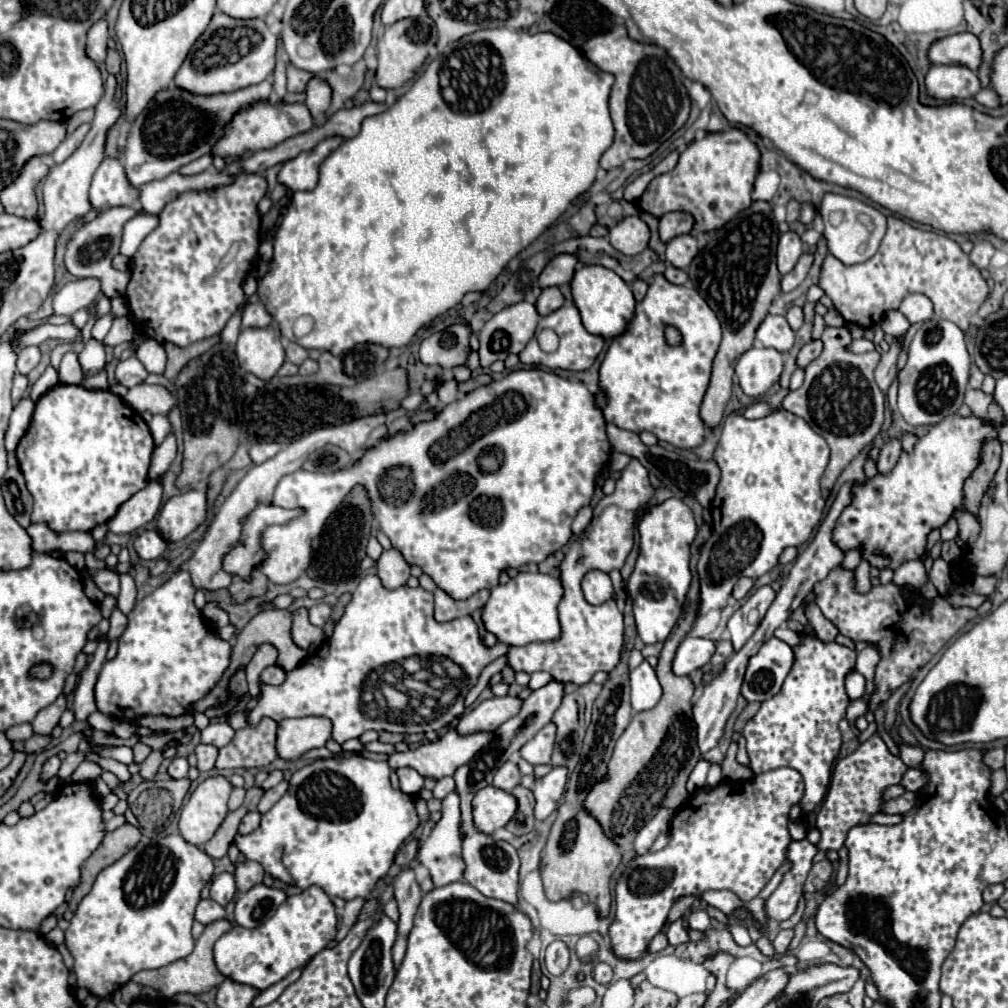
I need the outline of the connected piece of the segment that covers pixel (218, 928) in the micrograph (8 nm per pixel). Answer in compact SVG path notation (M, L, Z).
M215 920L215 922L207 924L203 934L195 942L195 950L187 958L171 962L171 964L167 964L163 968L157 968L157 970L143 970L143 972L135 974L131 980L137 982L139 986L153 988L161 996L167 996L167 998L173 998L173 996L183 994L183 992L187 992L187 994L201 994L201 990L207 992L209 988L219 986L225 980L225 976L221 976L221 972L217 972L217 966L213 962L213 944L217 942L217 938L221 938L225 932L229 932L229 928L231 928L231 924L227 920Z

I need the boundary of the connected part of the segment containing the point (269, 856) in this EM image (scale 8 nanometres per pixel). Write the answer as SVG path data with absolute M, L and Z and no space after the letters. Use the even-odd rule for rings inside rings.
M369 758L315 760L291 776L287 794L267 814L263 814L261 826L255 832L249 836L237 836L235 846L247 856L247 860L259 862L275 880L283 880L285 884L293 884L303 890L309 886L319 886L331 898L365 898L389 872L399 846L421 822L415 808L415 798L395 790L389 774L391 768L387 762L375 762Z

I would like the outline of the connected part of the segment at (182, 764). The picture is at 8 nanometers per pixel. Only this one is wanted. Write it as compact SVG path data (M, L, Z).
M173 758L169 764L169 776L171 778L185 778L187 770L189 770L187 758Z

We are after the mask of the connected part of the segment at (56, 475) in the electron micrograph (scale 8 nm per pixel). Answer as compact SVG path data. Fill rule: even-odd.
M57 384L37 402L31 426L17 446L17 460L35 500L31 520L47 522L49 528L57 532L91 532L95 526L105 524L137 488L145 488L153 446L143 418L119 396L109 390L85 390L81 386Z

